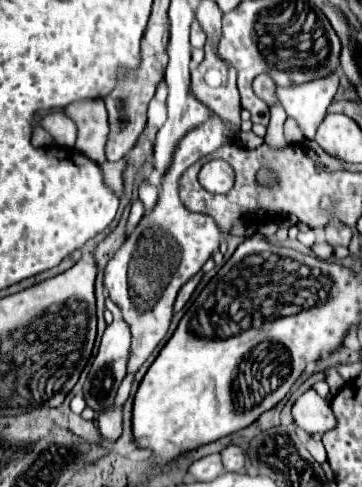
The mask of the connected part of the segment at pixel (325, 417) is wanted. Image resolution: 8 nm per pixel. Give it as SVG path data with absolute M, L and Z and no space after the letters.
M312 388L294 402L292 416L294 422L308 434L324 434L336 426L336 416L330 404Z

